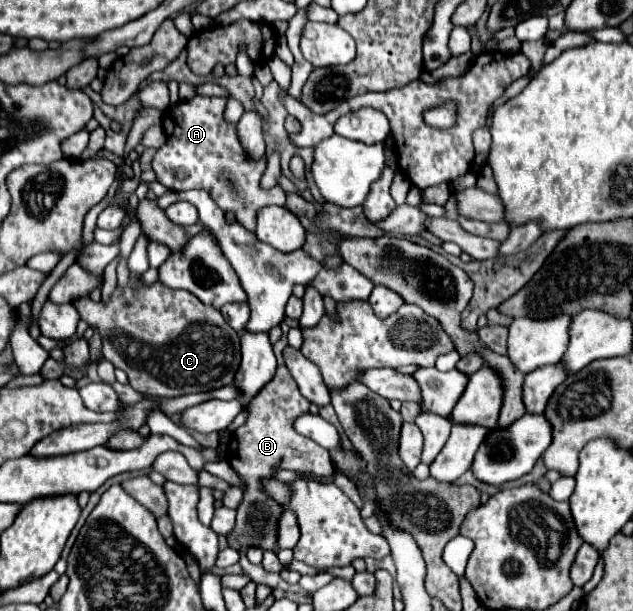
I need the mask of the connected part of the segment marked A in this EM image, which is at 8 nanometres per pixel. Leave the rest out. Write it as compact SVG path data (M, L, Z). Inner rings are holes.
M195 95L189 101L179 101L175 107L169 107L163 113L163 131L167 135L167 143L157 149L151 169L155 171L157 181L169 191L209 191L219 209L225 213L231 211L239 225L255 233L257 211L267 205L285 205L285 193L281 185L271 189L261 187L259 181L265 173L267 157L263 155L261 159L251 161L237 137L237 125L225 121L223 117L225 105L225 97Z

